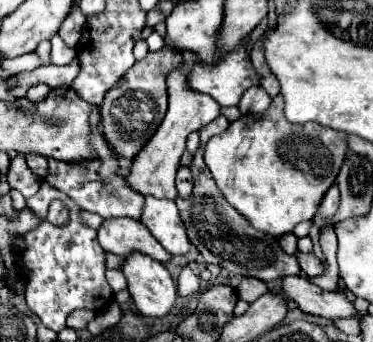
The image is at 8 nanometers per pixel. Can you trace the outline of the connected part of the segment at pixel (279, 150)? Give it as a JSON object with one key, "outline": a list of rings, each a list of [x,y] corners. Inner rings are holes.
{"outline":[[[275,96],[271,100],[271,106],[261,116],[241,116],[239,120],[231,122],[223,134],[213,136],[205,146],[205,164],[211,170],[217,188],[221,190],[225,200],[241,216],[245,216],[249,224],[253,224],[253,228],[273,238],[281,238],[283,234],[293,232],[299,222],[311,220],[317,212],[325,190],[329,190],[329,186],[335,182],[337,172],[343,164],[347,152],[345,136],[347,134],[329,130],[327,126],[317,126],[315,122],[309,122],[305,126],[293,126],[283,116],[281,96]]]}

